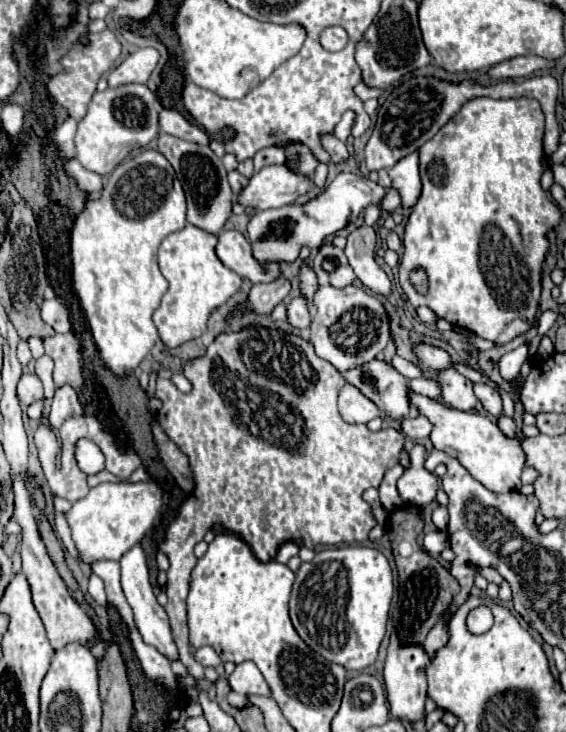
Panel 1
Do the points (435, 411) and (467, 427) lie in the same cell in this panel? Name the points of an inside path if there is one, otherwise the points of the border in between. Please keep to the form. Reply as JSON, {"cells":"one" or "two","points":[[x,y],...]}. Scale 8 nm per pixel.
{"cells":"one","points":[[454,420]]}

